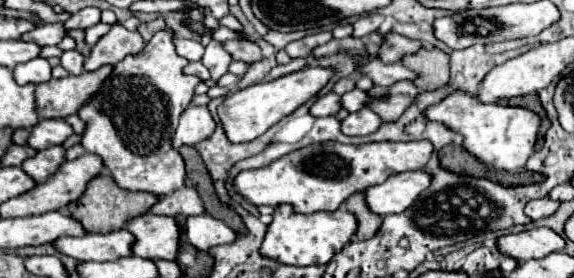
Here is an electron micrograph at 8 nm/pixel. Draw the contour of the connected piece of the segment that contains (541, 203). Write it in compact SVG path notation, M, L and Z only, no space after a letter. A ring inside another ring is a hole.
M548 196L546 198L536 198L536 200L530 200L524 208L524 214L528 218L546 218L550 214L554 214L558 210L558 202L556 200L550 200Z

